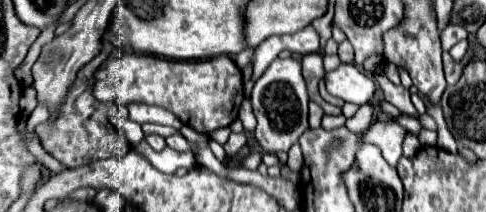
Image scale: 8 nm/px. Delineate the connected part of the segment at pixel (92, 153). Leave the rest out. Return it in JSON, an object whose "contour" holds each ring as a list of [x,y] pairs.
{"contour":[[[99,54],[95,60],[91,60],[91,64],[87,64],[71,92],[67,94],[67,100],[61,108],[61,116],[55,124],[39,124],[37,126],[37,134],[41,138],[41,144],[43,148],[53,156],[57,158],[61,164],[69,166],[69,168],[77,168],[77,166],[83,166],[83,164],[89,164],[91,160],[99,160],[99,158],[111,158],[111,156],[125,156],[127,150],[129,150],[129,144],[123,136],[123,132],[113,126],[109,122],[109,102],[97,102],[93,100],[93,84],[95,84],[95,70],[101,66],[101,62],[107,58],[107,54]]]}

